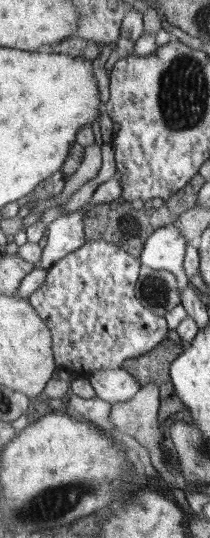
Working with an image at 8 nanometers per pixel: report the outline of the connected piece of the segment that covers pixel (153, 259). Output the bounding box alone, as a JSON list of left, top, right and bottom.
[138,223,189,294]

